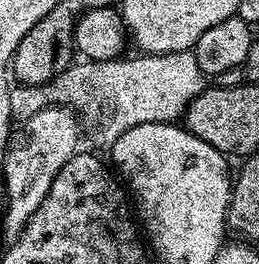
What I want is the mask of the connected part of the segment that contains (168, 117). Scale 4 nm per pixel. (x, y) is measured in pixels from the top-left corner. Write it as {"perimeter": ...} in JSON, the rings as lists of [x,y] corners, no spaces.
{"perimeter":[[[195,51],[171,52],[161,56],[135,55],[129,60],[108,60],[108,68],[100,68],[100,72],[96,72],[96,80],[104,80],[104,92],[108,92],[108,96],[112,96],[112,104],[116,104],[116,116],[102,116],[99,121],[100,133],[96,140],[104,150],[111,149],[112,143],[126,134],[128,128],[179,121],[188,104],[206,87],[206,77],[198,66]]]}

